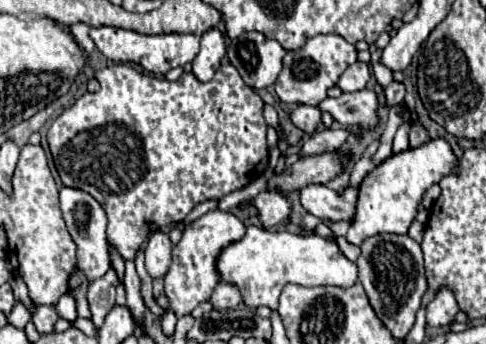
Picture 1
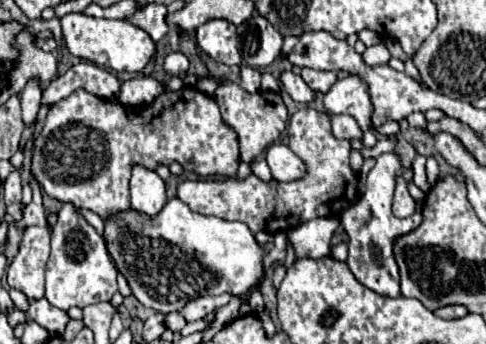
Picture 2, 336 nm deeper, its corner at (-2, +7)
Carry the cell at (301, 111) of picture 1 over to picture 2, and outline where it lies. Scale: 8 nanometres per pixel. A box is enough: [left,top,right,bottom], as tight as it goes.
[330,114,362,140]

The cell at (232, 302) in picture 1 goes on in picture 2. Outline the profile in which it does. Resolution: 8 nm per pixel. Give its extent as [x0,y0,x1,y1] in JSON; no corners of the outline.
[182,294,232,322]

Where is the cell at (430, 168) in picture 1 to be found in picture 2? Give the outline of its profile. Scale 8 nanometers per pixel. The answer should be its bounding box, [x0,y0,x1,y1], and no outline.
[392,176,416,218]

